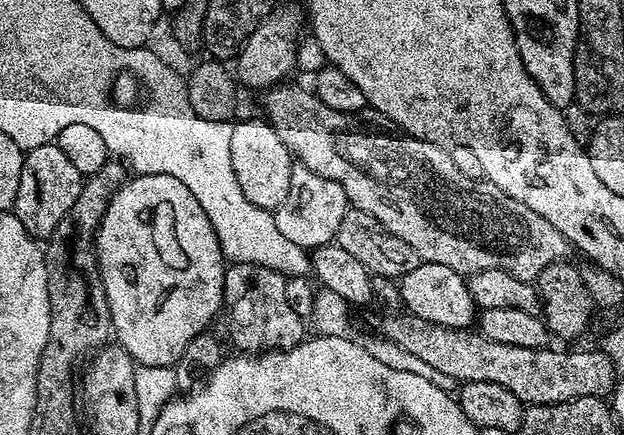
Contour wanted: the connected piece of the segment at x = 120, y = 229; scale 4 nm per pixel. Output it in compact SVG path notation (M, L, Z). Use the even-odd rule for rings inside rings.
M139 175L129 178L114 193L114 197L108 202L108 208L96 237L96 259L100 263L100 276L106 285L106 297L112 314L112 329L114 339L124 352L139 366L172 367L177 364L191 341L200 334L207 332L215 321L216 314L221 314L224 307L224 272L226 260L222 249L218 245L218 237L214 233L214 225L210 225L210 217L202 213L202 205L198 205L198 199L194 197L178 177L157 177L155 175Z

